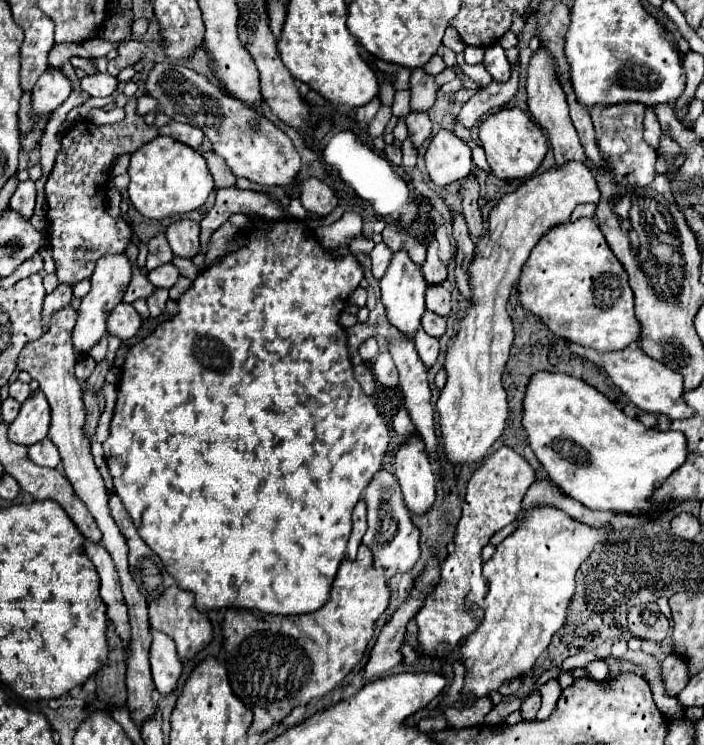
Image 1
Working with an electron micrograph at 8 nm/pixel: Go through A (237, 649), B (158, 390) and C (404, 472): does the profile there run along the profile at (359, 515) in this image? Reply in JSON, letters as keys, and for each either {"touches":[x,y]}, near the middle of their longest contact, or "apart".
{"A":{"touches":[355,556]},"B":{"touches":[351,527]},"C":"apart"}

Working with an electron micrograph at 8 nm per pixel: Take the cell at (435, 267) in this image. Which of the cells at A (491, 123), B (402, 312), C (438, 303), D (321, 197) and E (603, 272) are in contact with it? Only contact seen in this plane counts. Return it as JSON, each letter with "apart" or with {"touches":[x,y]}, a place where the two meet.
{"A":"apart","B":{"touches":[423,276]},"C":{"touches":[437,284]},"D":"apart","E":"apart"}

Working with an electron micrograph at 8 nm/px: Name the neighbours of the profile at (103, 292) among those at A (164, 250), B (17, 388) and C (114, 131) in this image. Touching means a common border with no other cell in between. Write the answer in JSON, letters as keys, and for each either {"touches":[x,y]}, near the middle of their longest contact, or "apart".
{"A":"apart","B":"apart","C":{"touches":[103,256]}}

